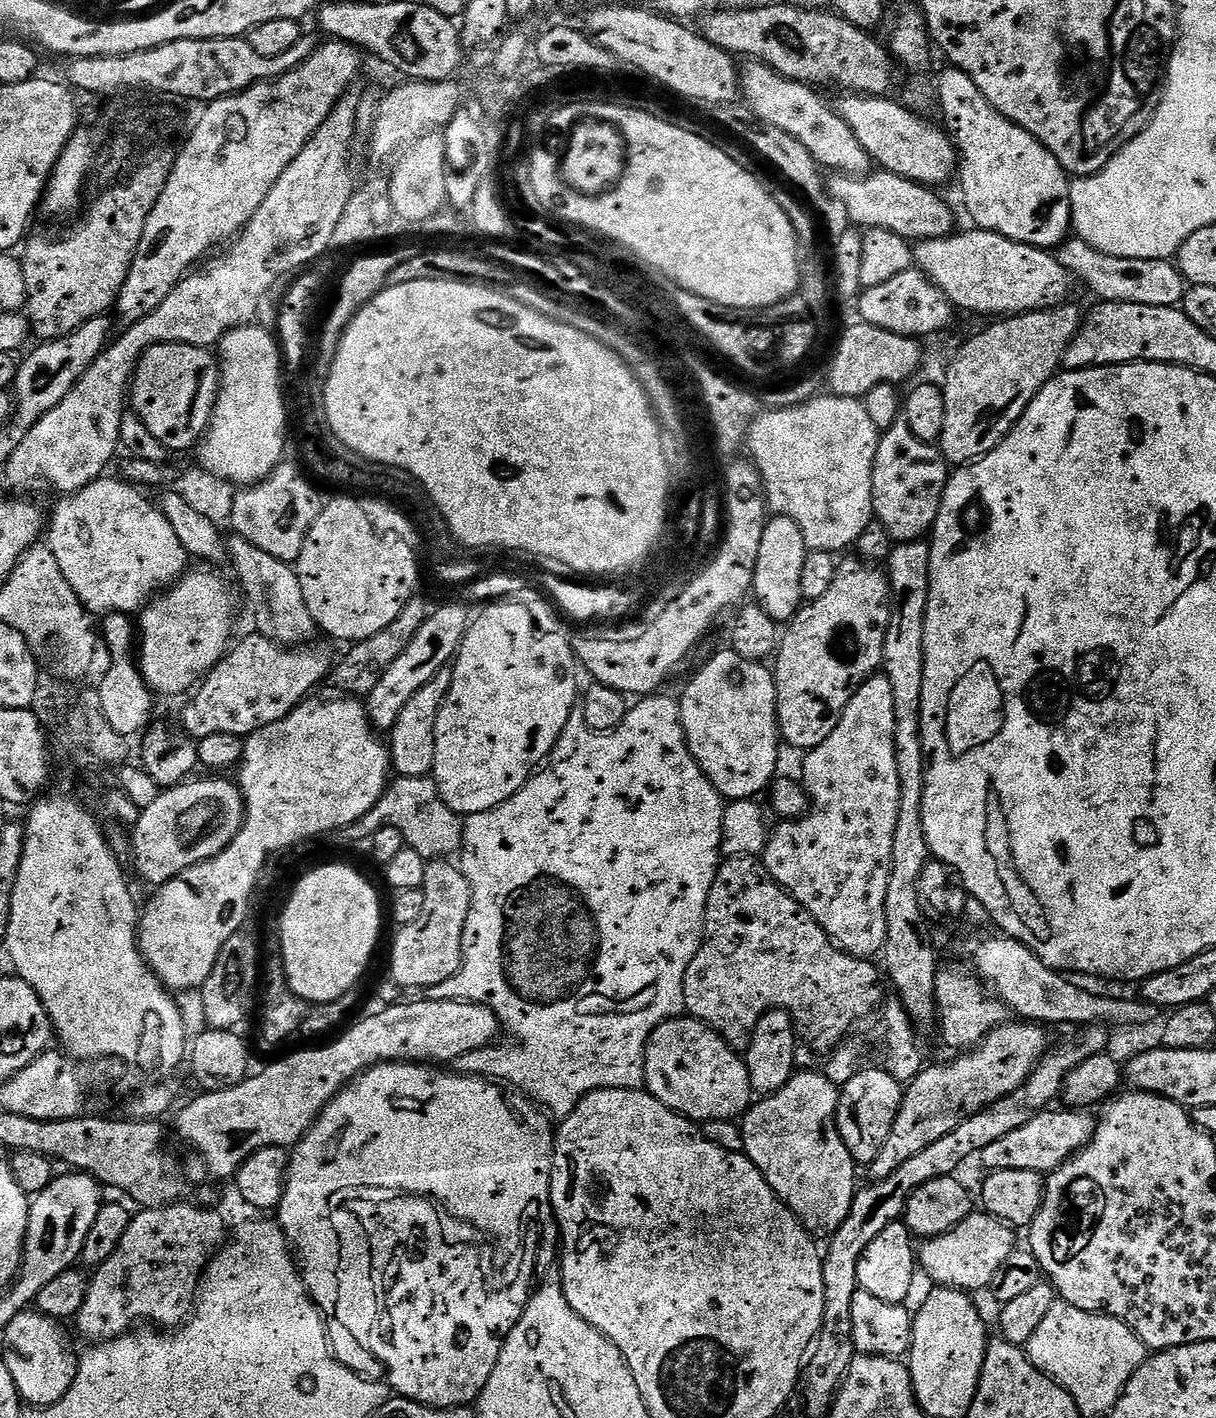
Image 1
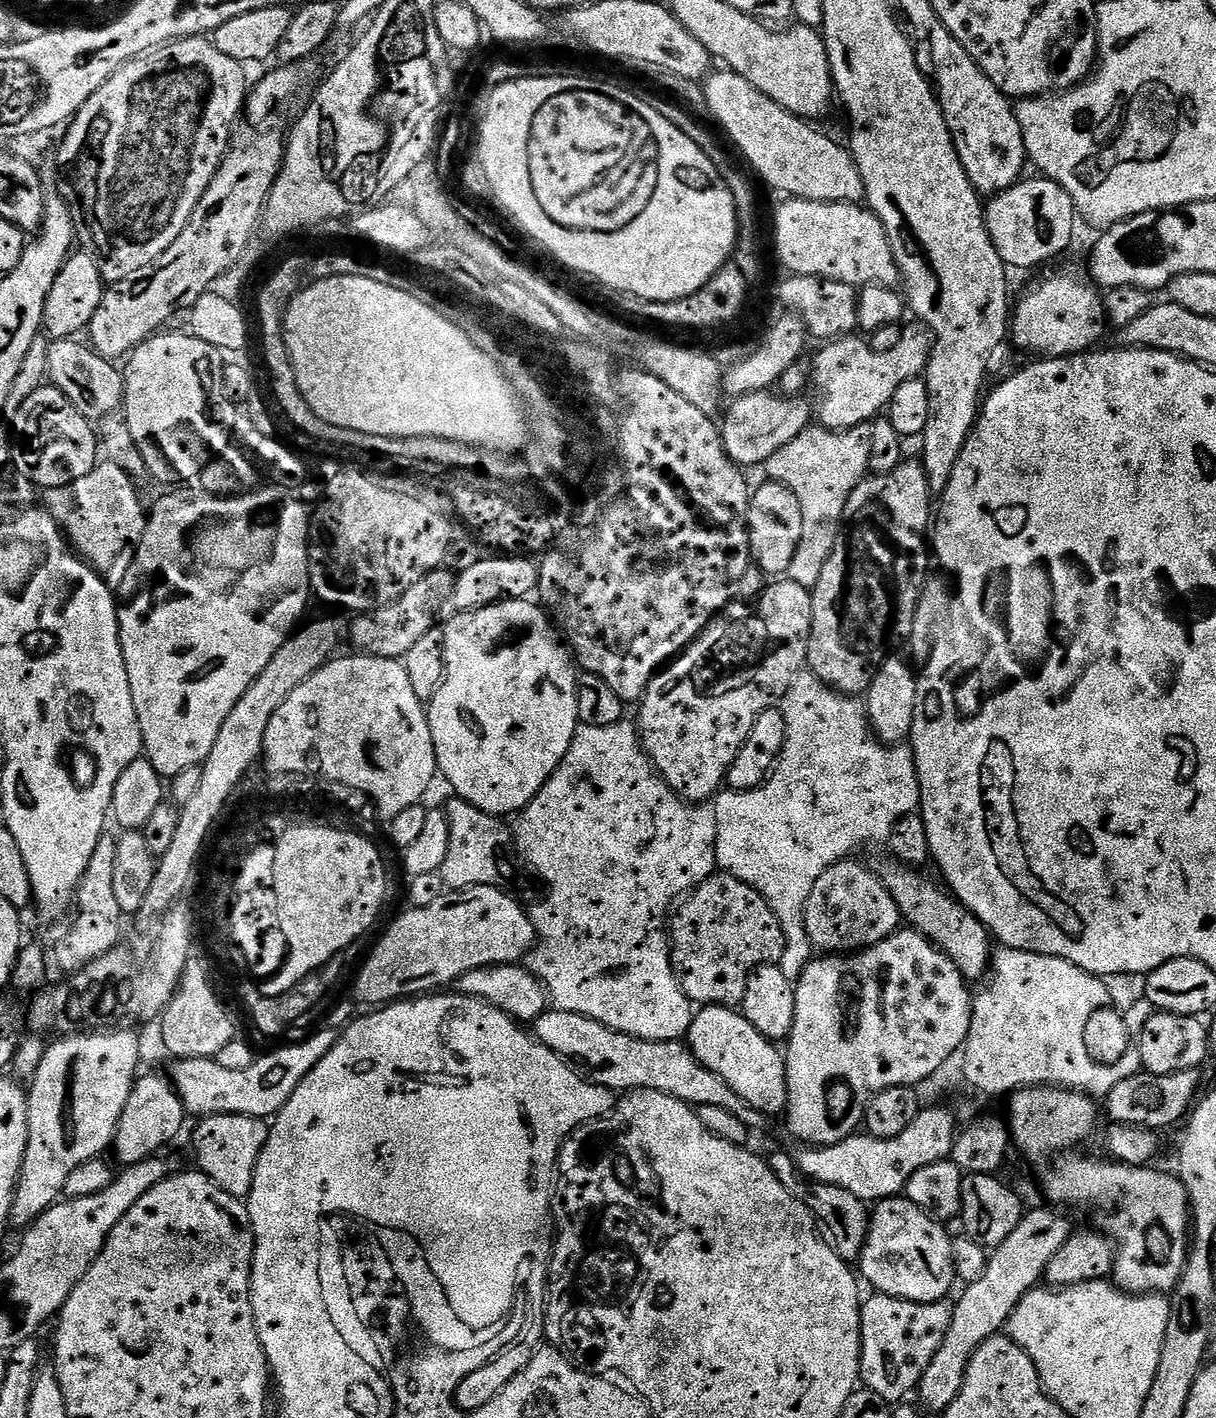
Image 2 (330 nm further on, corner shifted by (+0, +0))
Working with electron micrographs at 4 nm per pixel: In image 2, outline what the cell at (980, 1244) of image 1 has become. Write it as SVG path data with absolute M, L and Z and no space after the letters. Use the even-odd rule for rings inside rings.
M893 1198L890 1200L879 1201L871 1209L870 1219L868 1222L868 1237L866 1238L866 1246L862 1250L858 1261L858 1272L865 1281L869 1280L873 1284L875 1291L882 1296L893 1296L894 1298L902 1298L903 1300L909 1300L910 1302L918 1302L919 1304L935 1304L937 1302L943 1301L944 1296L952 1288L952 1283L957 1283L958 1277L956 1274L956 1266L954 1264L954 1258L952 1257L952 1241L953 1237L948 1236L948 1232L941 1221L934 1219L932 1216L928 1216L924 1213L918 1206L914 1206L914 1202L910 1202L906 1198Z

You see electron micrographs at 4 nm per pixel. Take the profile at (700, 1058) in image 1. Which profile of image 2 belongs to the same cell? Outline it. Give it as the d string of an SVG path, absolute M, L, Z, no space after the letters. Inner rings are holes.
M701 1007L693 1015L686 1043L706 1070L714 1070L714 1074L718 1074L718 1078L722 1078L726 1086L754 1110L772 1118L787 1109L788 1079L781 1049L776 1049L779 1047L773 1041L758 1034L735 1007Z

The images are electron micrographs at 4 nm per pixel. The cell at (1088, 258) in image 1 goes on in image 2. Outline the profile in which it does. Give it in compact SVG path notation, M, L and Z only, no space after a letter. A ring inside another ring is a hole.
M1035 178L1036 180L1021 179L1014 187L1007 188L1005 192L995 193L992 201L987 201L984 210L984 221L988 227L990 238L1003 258L1005 265L1012 268L1036 268L1055 256L1060 256L1072 244L1072 231L1078 225L1078 213L1070 194L1058 182L1047 178Z

